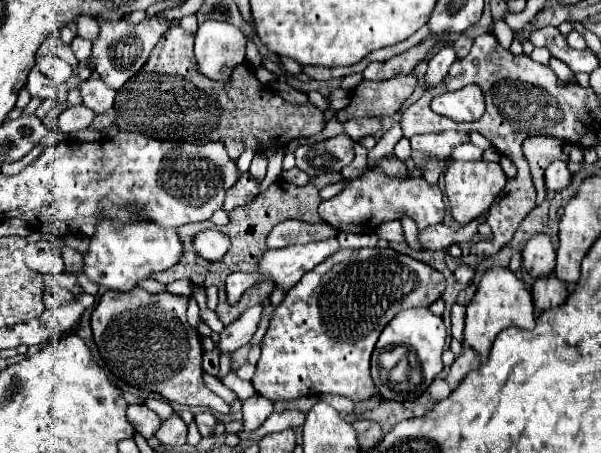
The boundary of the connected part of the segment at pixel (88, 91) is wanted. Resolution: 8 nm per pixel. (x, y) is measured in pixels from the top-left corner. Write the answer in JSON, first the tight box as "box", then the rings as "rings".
{"box":[82,79,116,113],"rings":[[[88,79],[82,87],[82,103],[92,109],[94,113],[106,113],[112,109],[114,105],[114,97],[116,91],[112,87],[108,87],[102,79]]]}

